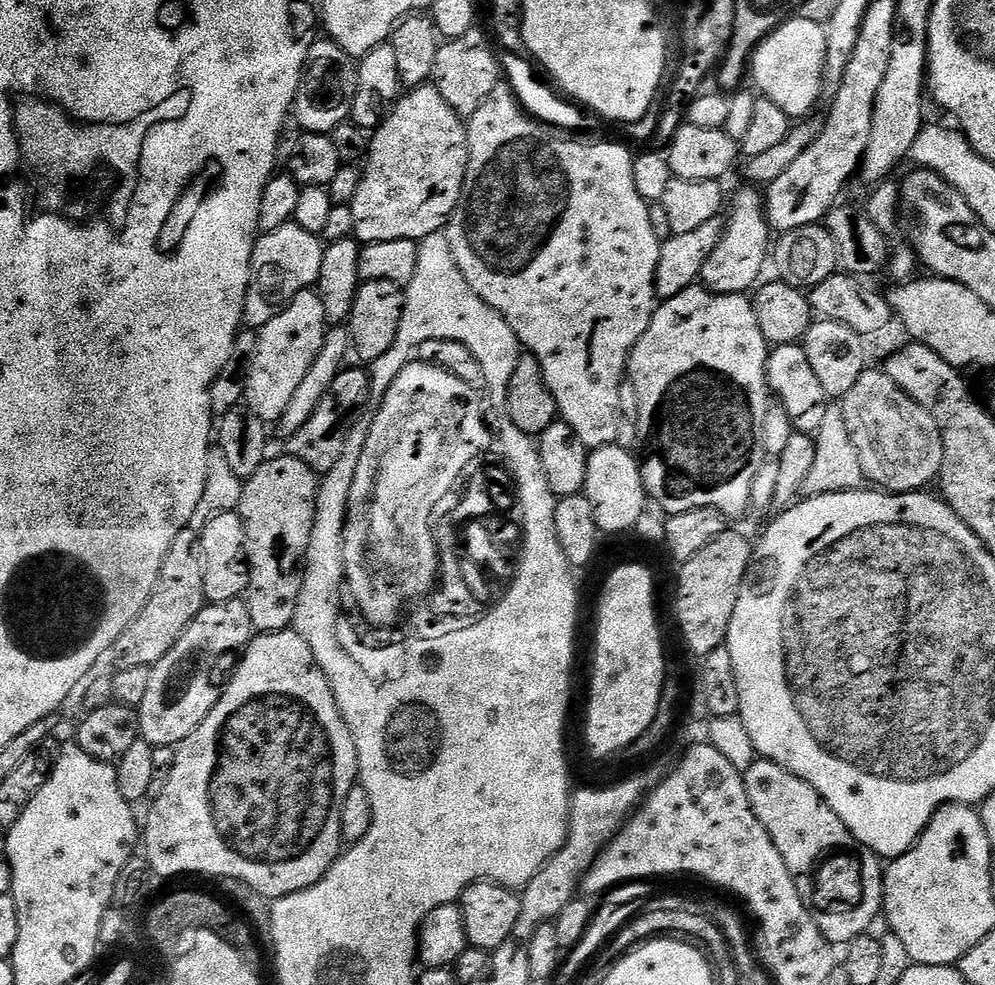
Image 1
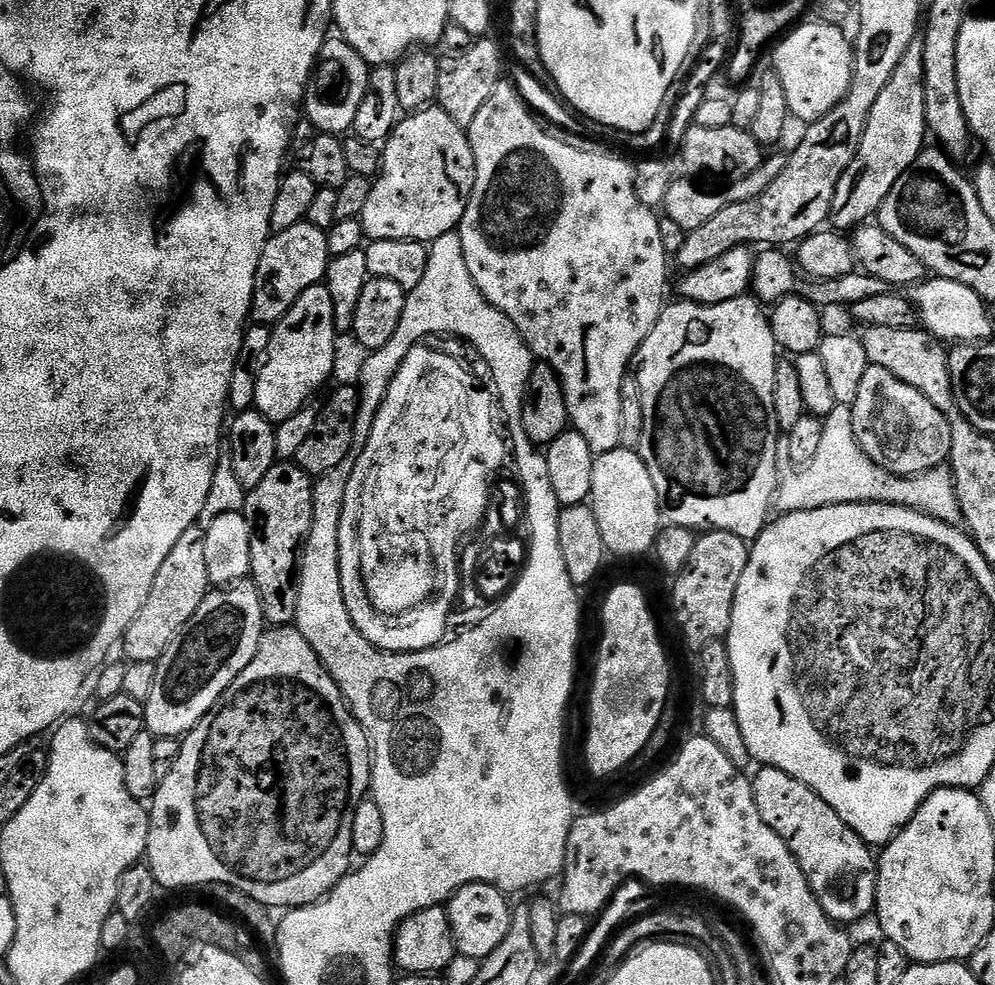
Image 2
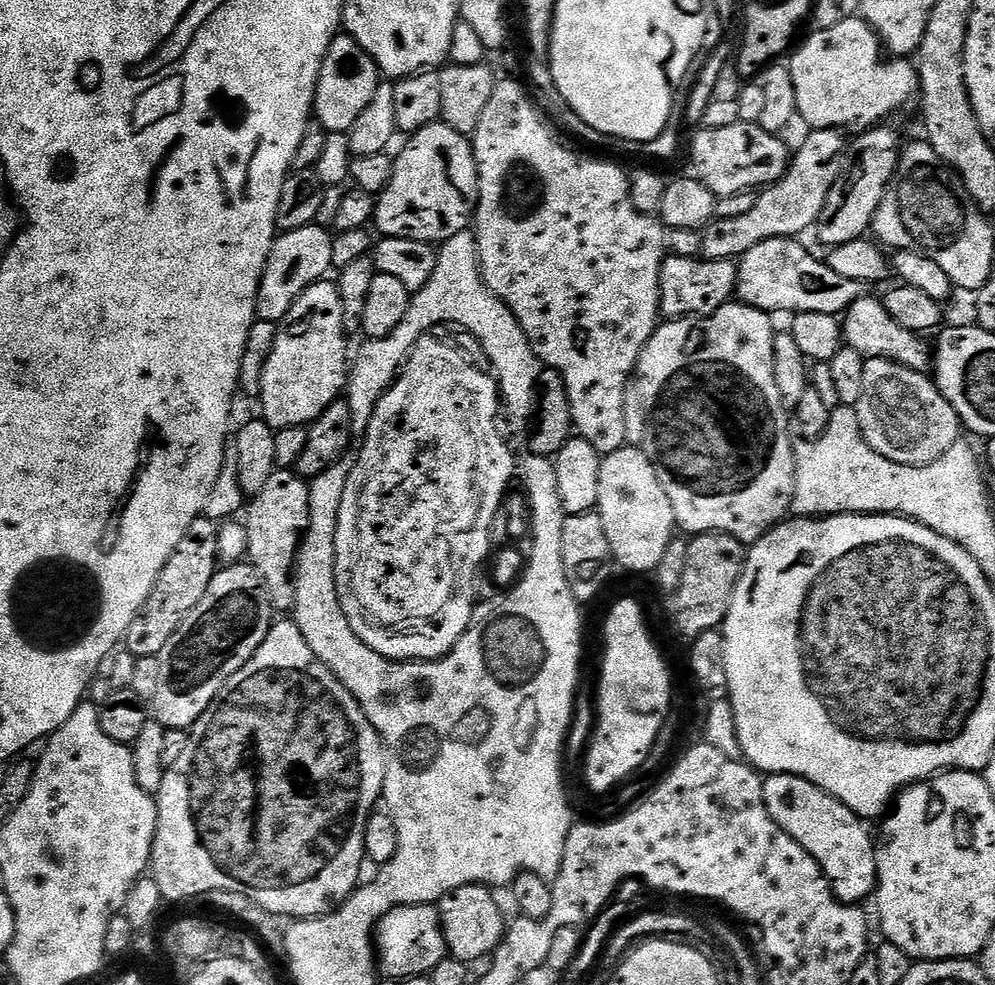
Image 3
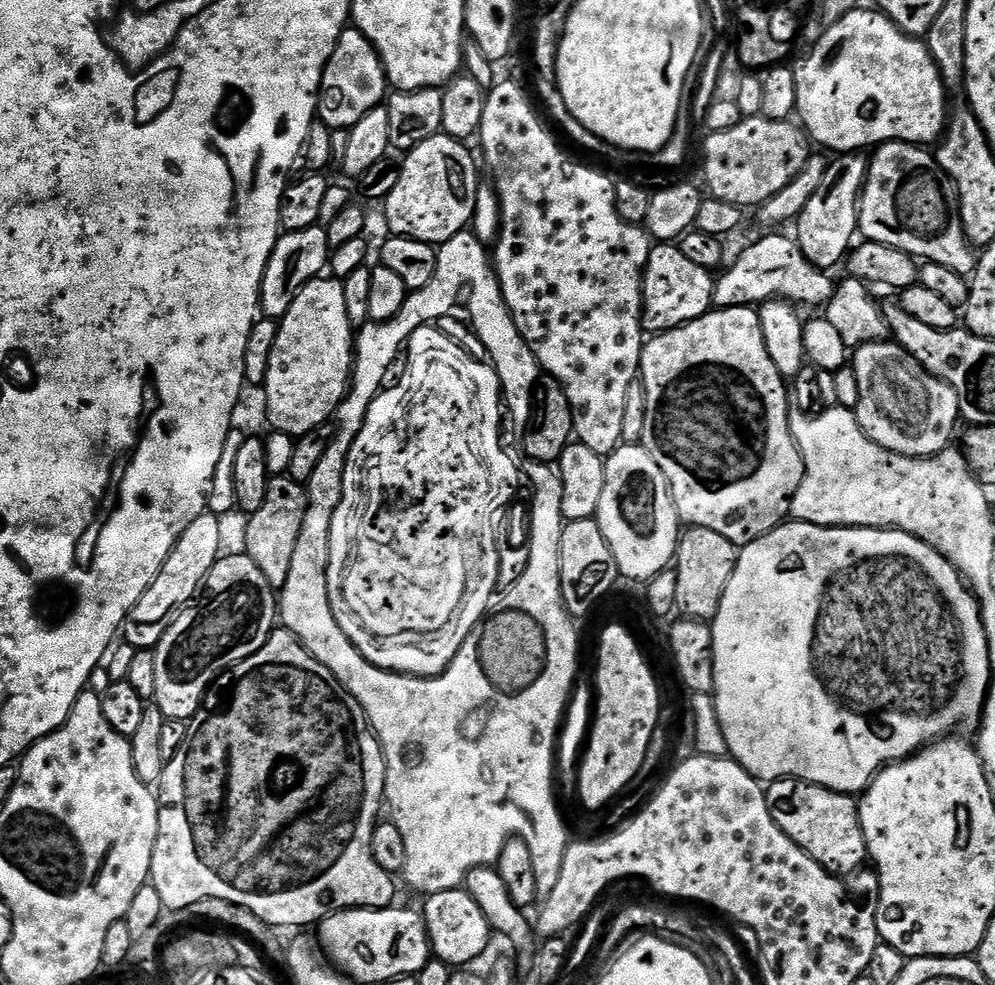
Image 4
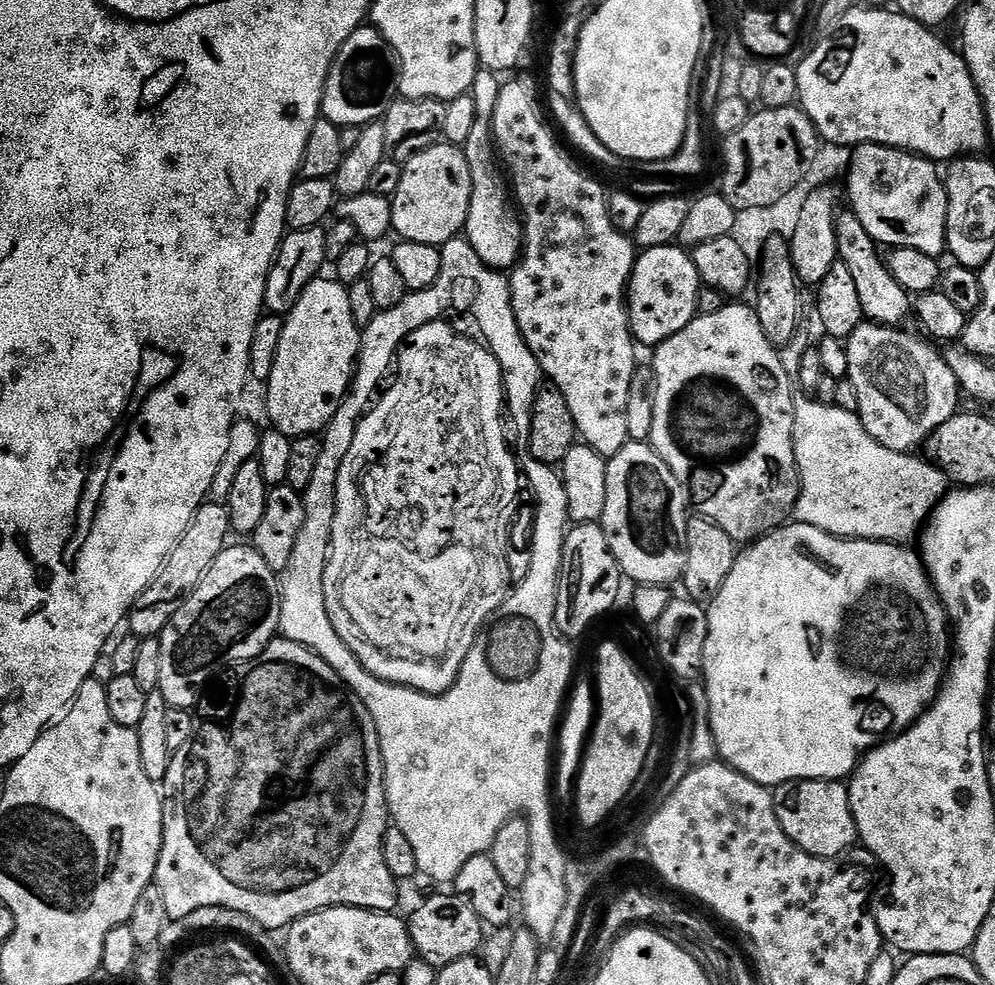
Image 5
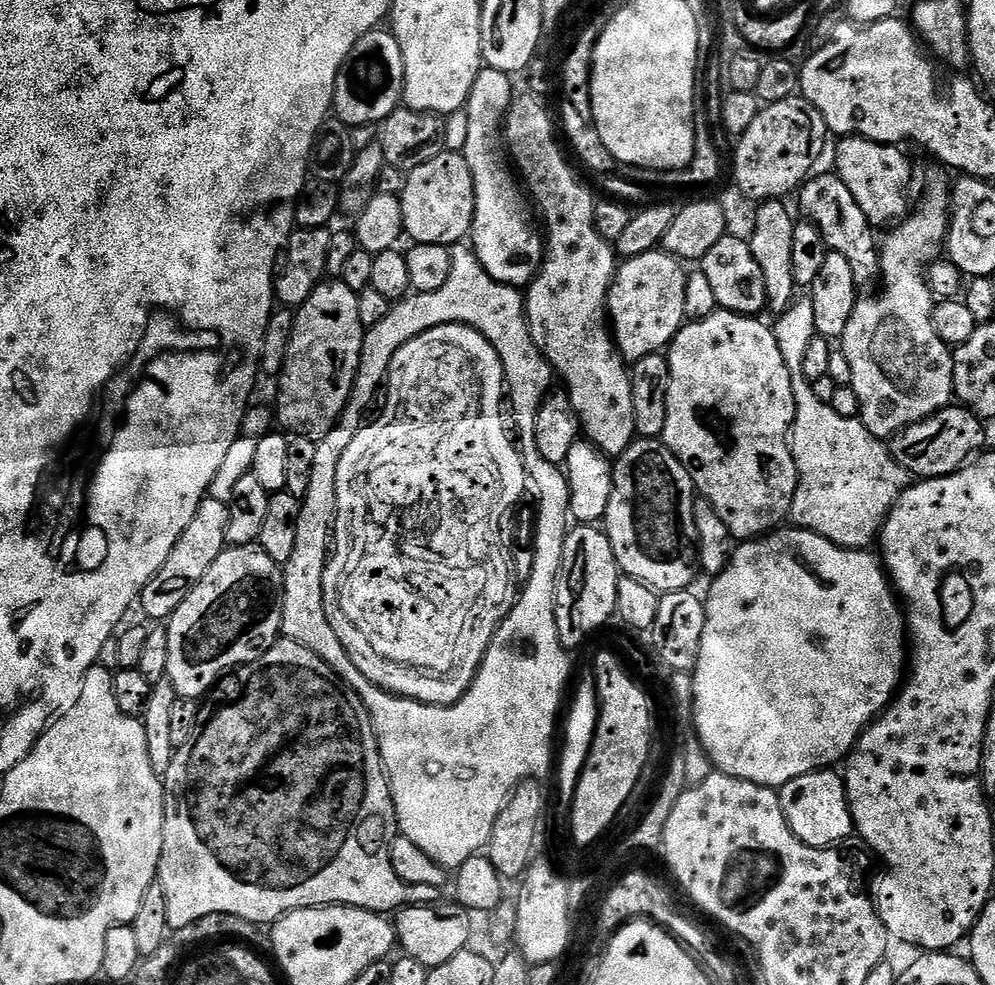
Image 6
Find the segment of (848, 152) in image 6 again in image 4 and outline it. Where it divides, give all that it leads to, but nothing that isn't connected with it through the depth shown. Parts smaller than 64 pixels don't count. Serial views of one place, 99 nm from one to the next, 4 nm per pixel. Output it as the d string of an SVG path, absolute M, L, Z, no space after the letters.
M887 140L871 153L867 161L867 176L859 197L858 232L865 241L884 243L888 247L908 252L912 257L948 267L965 278L971 277L976 270L978 256L964 233L956 183L940 169L935 155L919 144Z

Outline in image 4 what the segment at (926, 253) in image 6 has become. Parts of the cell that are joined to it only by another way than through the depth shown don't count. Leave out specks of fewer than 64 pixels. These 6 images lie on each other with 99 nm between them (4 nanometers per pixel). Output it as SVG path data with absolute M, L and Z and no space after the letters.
M875 340L873 344L864 344L861 348L855 349L850 360L850 366L854 370L854 374L858 374L858 406L854 409L856 420L862 426L865 434L874 442L878 442L878 446L903 456L936 456L941 450L953 443L952 435L956 432L956 423L961 423L962 420L960 407L958 406L958 394L954 394L954 390L945 380L940 380L938 377L930 375L900 344L885 342L884 340Z

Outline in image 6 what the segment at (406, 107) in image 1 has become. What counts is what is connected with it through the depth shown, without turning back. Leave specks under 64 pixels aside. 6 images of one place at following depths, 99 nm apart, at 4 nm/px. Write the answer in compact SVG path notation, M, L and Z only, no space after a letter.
M441 152L438 158L430 158L422 166L407 173L404 191L400 193L404 230L409 241L418 244L442 244L456 246L472 231L472 219L476 209L474 178L470 166L459 152Z

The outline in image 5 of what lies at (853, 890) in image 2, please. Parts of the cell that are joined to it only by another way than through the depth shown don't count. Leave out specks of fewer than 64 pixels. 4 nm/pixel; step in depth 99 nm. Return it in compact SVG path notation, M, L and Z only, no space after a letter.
M791 780L785 784L777 784L772 792L774 802L774 814L778 814L778 822L782 830L792 841L806 854L835 860L843 857L843 852L853 843L857 843L856 823L854 814L850 810L850 798L848 797L847 783L839 780Z

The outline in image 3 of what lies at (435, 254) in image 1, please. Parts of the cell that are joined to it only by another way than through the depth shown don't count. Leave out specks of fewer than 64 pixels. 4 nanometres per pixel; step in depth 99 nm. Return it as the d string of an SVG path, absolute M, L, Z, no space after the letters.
M465 230L454 234L454 238L445 240L439 245L436 254L436 265L433 273L420 291L411 297L406 318L394 326L394 330L386 338L368 340L356 352L356 361L351 361L350 371L346 376L346 399L352 415L352 431L356 434L364 434L368 431L368 425L372 421L372 415L376 404L384 393L392 387L402 365L407 361L412 347L431 330L435 324L457 324L457 329L473 335L480 344L482 356L492 363L491 371L498 385L501 401L506 405L512 404L512 408L526 408L532 410L532 400L536 397L536 379L541 370L540 359L534 354L522 326L518 326L518 318L505 304L496 297L484 284L480 277L480 262L476 259L476 237L471 231Z

